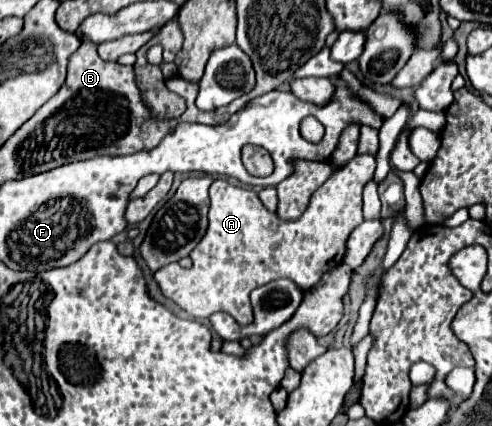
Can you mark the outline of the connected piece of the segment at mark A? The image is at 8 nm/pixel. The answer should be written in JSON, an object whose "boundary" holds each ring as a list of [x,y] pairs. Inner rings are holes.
{"boundary":[[[373,155],[353,157],[311,195],[309,207],[295,221],[285,221],[267,211],[259,201],[257,191],[217,179],[209,189],[209,229],[191,253],[193,267],[183,269],[179,263],[169,263],[155,271],[155,281],[165,297],[173,299],[195,319],[207,319],[213,313],[223,311],[241,327],[249,325],[253,321],[249,293],[255,287],[287,277],[307,291],[321,281],[325,269],[343,261],[347,237],[355,225],[363,221],[361,193],[373,179],[375,167],[377,163]]]}

